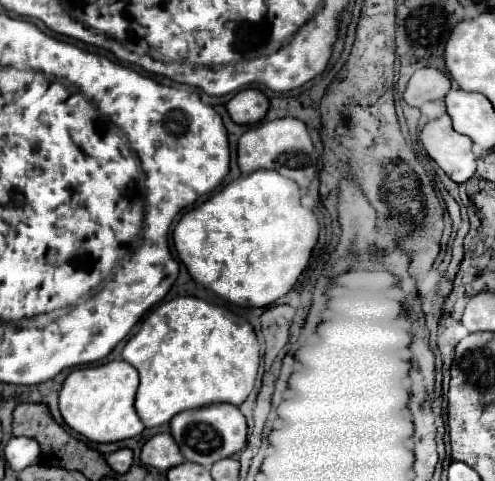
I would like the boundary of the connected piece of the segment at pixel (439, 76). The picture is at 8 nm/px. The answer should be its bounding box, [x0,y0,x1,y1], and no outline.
[404,68,452,108]

